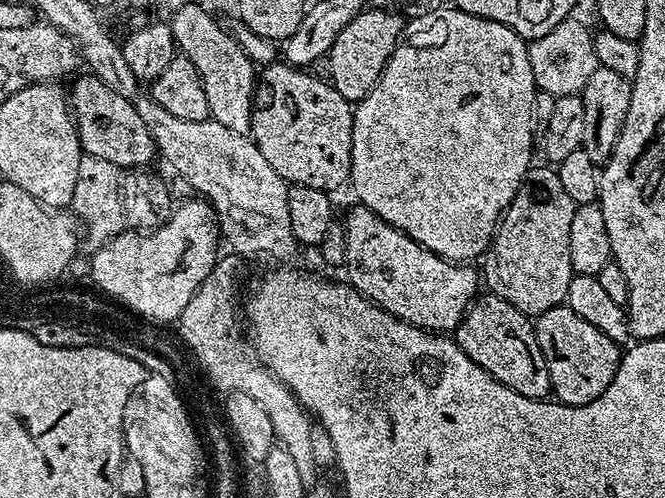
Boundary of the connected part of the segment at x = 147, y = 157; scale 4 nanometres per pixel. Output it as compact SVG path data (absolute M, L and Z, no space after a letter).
M91 74L77 75L70 88L70 111L76 121L76 132L80 135L80 147L94 158L102 158L119 170L144 168L153 159L157 159L156 143L146 130L146 122L142 122L138 110L134 110L132 101L122 98L122 94L114 94L110 86L98 82Z

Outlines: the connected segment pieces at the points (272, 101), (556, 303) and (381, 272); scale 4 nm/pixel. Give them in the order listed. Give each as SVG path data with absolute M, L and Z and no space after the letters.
M273 62L263 69L262 79L256 85L256 95L252 97L252 126L250 135L253 142L258 146L258 150L262 150L262 158L266 158L266 162L270 162L270 166L274 166L277 174L289 185L301 184L302 186L314 186L314 190L322 190L323 192L332 194L335 193L335 188L340 188L343 184L345 187L352 175L353 111L353 105L346 98L342 98L342 94L338 94L338 90L331 82L314 76L311 71L296 68L293 64Z
M544 166L548 168L533 167L528 175L524 177L522 186L518 190L518 194L514 194L514 198L510 202L510 206L504 215L500 217L500 223L496 226L496 232L492 236L492 244L482 257L482 265L484 264L484 272L482 268L482 280L486 285L489 293L501 296L506 302L510 302L510 306L514 306L518 310L522 310L522 314L526 314L530 318L540 316L546 310L561 307L567 301L568 291L570 290L570 282L574 275L572 271L572 263L570 262L570 222L574 222L575 202L570 198L570 194L566 194L566 190L562 187L562 178L558 178L556 168L552 166Z
M353 203L348 217L342 220L346 238L347 283L361 292L367 300L385 308L399 320L426 328L437 334L455 333L464 313L477 299L476 291L482 280L471 263L444 260L426 250L402 230L390 226L366 205Z

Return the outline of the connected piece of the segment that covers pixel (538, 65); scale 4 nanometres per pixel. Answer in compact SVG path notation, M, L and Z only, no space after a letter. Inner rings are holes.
M569 18L558 22L550 34L542 34L542 38L528 44L530 70L534 74L534 82L539 91L551 96L575 96L583 93L586 82L590 82L590 74L598 67L594 54L593 33L577 18Z

